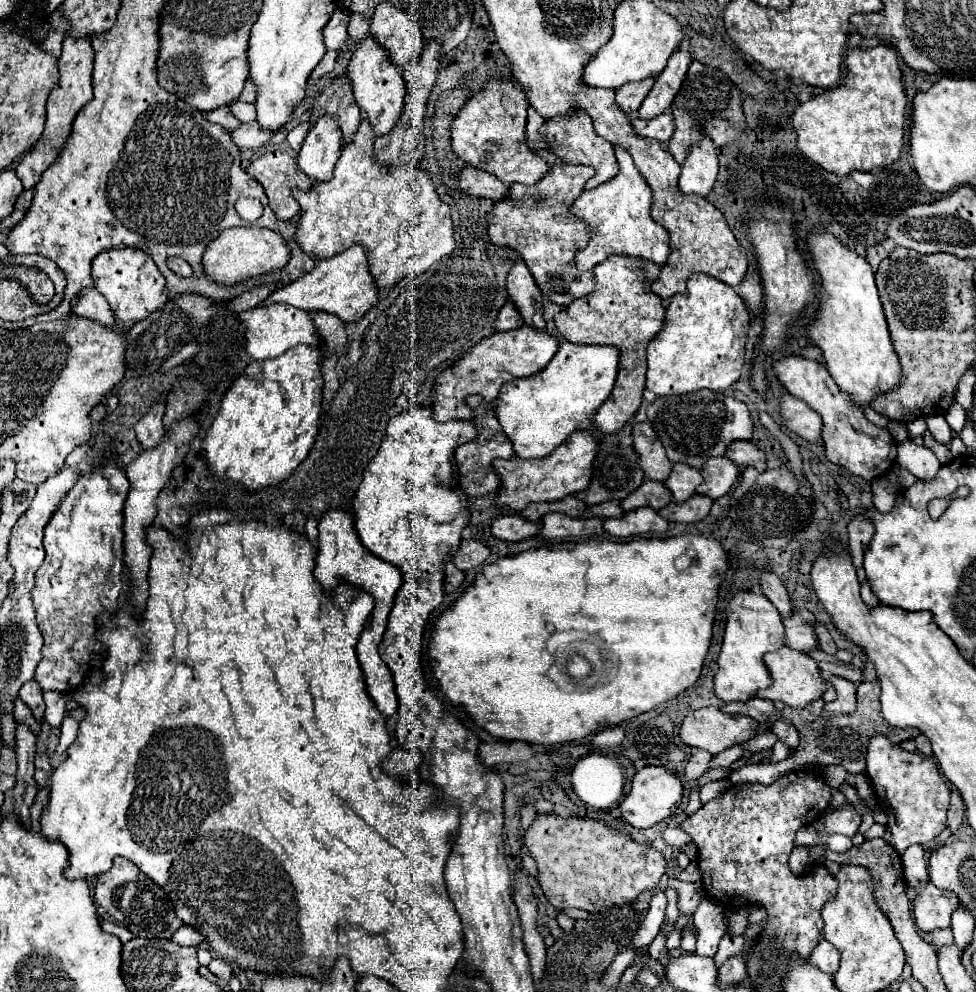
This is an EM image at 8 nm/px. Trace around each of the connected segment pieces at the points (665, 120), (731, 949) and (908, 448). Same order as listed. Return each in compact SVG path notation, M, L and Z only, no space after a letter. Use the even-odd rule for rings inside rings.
M666 110L664 114L652 118L652 120L642 120L642 118L636 118L632 120L632 128L638 136L642 138L654 138L662 144L666 144L666 140L672 136L674 132L674 120L670 116L670 112Z
M726 934L722 940L720 940L720 948L714 956L714 962L716 962L716 968L720 968L720 964L724 964L724 960L728 960L730 956L742 952L742 946L744 946L744 940L742 936L732 936L732 934Z
M912 440L898 444L898 458L896 462L914 474L918 480L932 480L940 468L938 458L926 446L918 446Z

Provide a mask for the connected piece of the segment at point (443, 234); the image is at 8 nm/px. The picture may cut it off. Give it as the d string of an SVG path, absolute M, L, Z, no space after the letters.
M364 118L354 136L354 142L344 148L344 156L340 156L340 160L336 162L334 178L314 184L306 194L294 194L296 202L302 208L296 226L296 242L306 254L312 254L316 258L332 258L338 252L348 250L352 244L360 244L366 250L370 262L370 276L376 280L376 286L384 290L406 276L416 276L428 270L432 264L448 256L456 248L456 242L450 220L450 206L440 202L428 174L420 166L398 166L392 172L384 166L380 168L380 164L372 160L372 142L374 132L370 122Z

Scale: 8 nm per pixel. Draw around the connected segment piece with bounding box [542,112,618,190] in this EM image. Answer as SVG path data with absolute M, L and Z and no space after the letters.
M572 112L572 116L568 118L564 116L564 118L546 120L546 124L542 126L542 136L548 142L548 150L560 160L564 160L566 164L582 164L582 166L590 166L596 170L592 180L586 182L584 186L586 190L596 188L598 184L604 184L618 174L618 160L614 156L614 146L608 144L608 140L596 136L592 128L592 120L588 118L586 112Z

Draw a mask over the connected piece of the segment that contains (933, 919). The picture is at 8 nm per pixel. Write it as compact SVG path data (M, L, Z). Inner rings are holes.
M932 882L914 900L914 920L920 932L950 928L950 916L960 906L954 892L936 888Z

